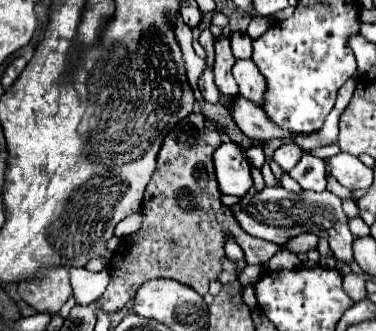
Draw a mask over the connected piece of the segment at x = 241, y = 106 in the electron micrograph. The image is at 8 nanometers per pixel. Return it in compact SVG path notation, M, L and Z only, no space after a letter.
M236 96L232 100L232 104L228 106L230 114L232 114L232 120L236 122L236 126L254 142L264 142L264 140L270 140L270 138L280 138L280 136L288 136L288 132L282 132L278 126L274 126L264 110L242 98L242 96Z

